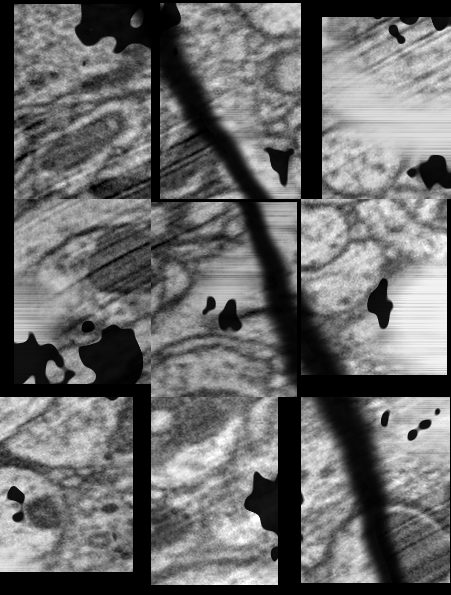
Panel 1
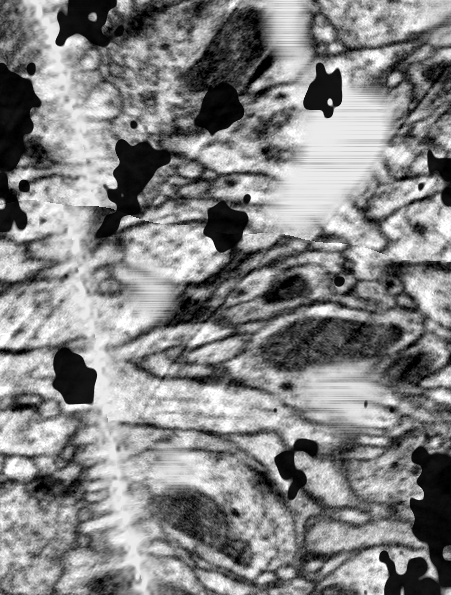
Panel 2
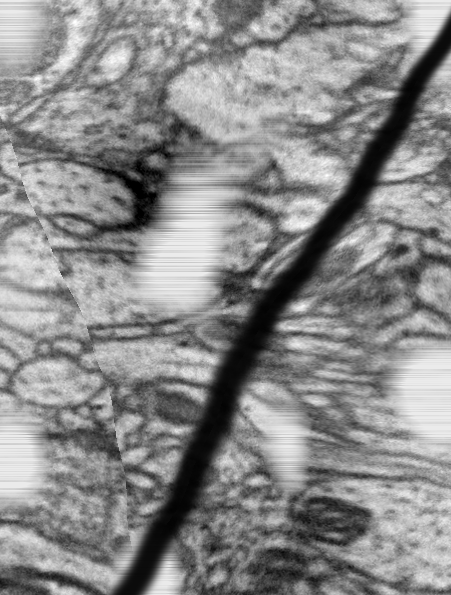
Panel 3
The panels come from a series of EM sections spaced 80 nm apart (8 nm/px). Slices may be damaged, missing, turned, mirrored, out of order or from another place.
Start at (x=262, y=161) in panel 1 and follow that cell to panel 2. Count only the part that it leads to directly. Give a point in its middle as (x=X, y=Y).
(x=184, y=251)

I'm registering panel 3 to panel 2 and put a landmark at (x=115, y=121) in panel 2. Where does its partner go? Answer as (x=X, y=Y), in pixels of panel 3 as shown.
(x=131, y=76)

